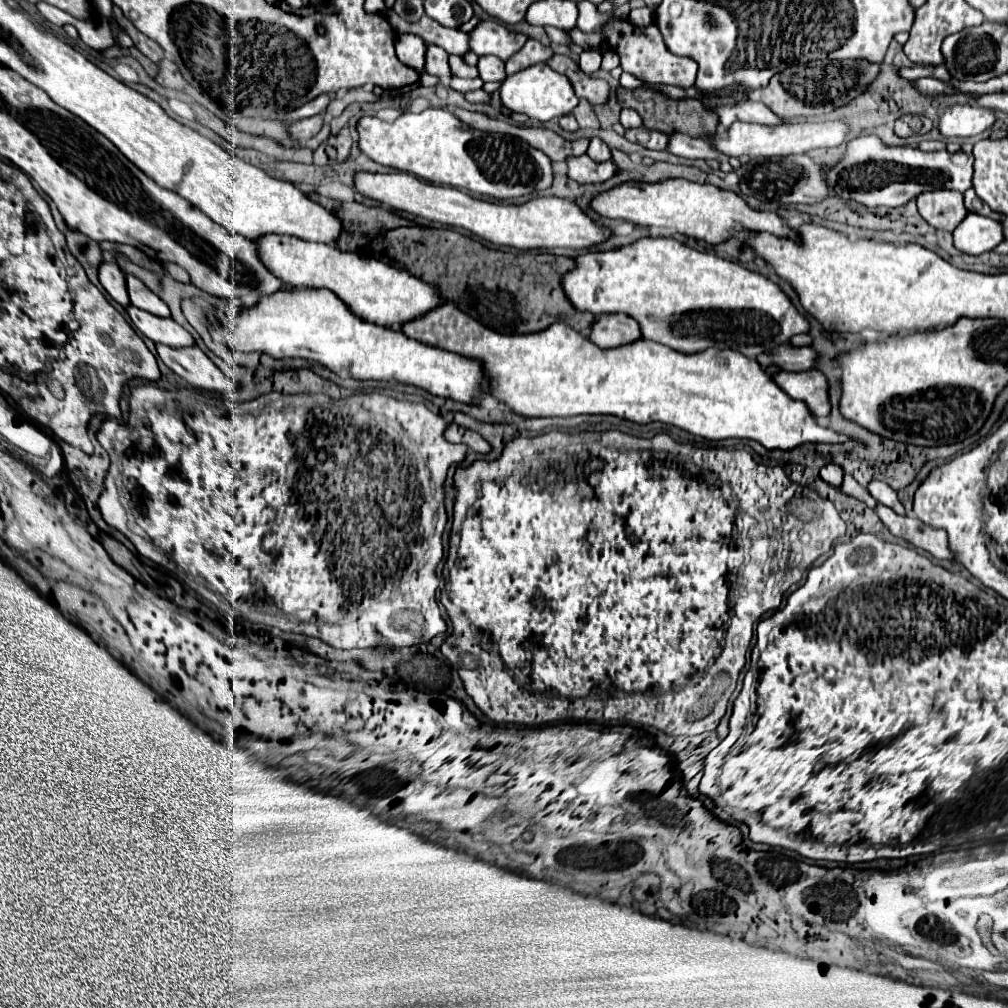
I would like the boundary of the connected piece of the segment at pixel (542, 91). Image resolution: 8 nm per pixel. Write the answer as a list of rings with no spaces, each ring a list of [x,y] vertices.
[[[537,63],[527,69],[521,69],[513,75],[507,75],[499,87],[499,97],[501,97],[501,103],[505,107],[509,107],[511,111],[525,113],[531,119],[539,119],[539,121],[549,121],[553,117],[569,115],[579,101],[573,93],[569,79],[565,79],[561,73],[555,73],[545,63]]]

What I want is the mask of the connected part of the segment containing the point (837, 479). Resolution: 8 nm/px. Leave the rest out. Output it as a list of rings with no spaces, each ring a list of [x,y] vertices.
[[[829,463],[829,465],[825,465],[821,469],[821,479],[835,485],[835,487],[839,487],[841,481],[843,481],[843,469],[839,465],[835,465],[835,463]]]

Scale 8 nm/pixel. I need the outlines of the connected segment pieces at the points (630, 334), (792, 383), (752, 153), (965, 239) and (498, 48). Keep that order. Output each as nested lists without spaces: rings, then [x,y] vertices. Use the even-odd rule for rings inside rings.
[[[603,313],[591,323],[589,339],[599,347],[617,347],[641,337],[637,321],[625,313]]]
[[[809,369],[809,371],[777,371],[773,381],[791,397],[799,399],[807,405],[809,413],[821,425],[829,415],[829,399],[827,399],[827,379],[823,373]]]
[[[827,121],[827,123],[783,123],[783,125],[753,125],[753,123],[733,123],[727,129],[725,137],[709,135],[709,145],[727,155],[727,157],[773,157],[773,155],[795,155],[807,153],[817,147],[837,147],[845,141],[847,125],[843,121]]]
[[[967,213],[967,217],[953,231],[953,245],[969,255],[981,255],[985,251],[991,251],[1001,241],[1001,223],[979,213]]]
[[[481,21],[469,35],[469,49],[477,55],[497,55],[503,61],[509,59],[515,51],[527,41],[525,35],[509,31],[499,21]]]

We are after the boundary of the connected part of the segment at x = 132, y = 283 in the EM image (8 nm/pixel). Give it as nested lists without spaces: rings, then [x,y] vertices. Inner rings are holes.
[[[127,275],[127,291],[131,297],[131,305],[143,311],[149,311],[157,317],[171,317],[169,307],[149,287],[145,287],[145,283],[141,283],[137,277]]]

